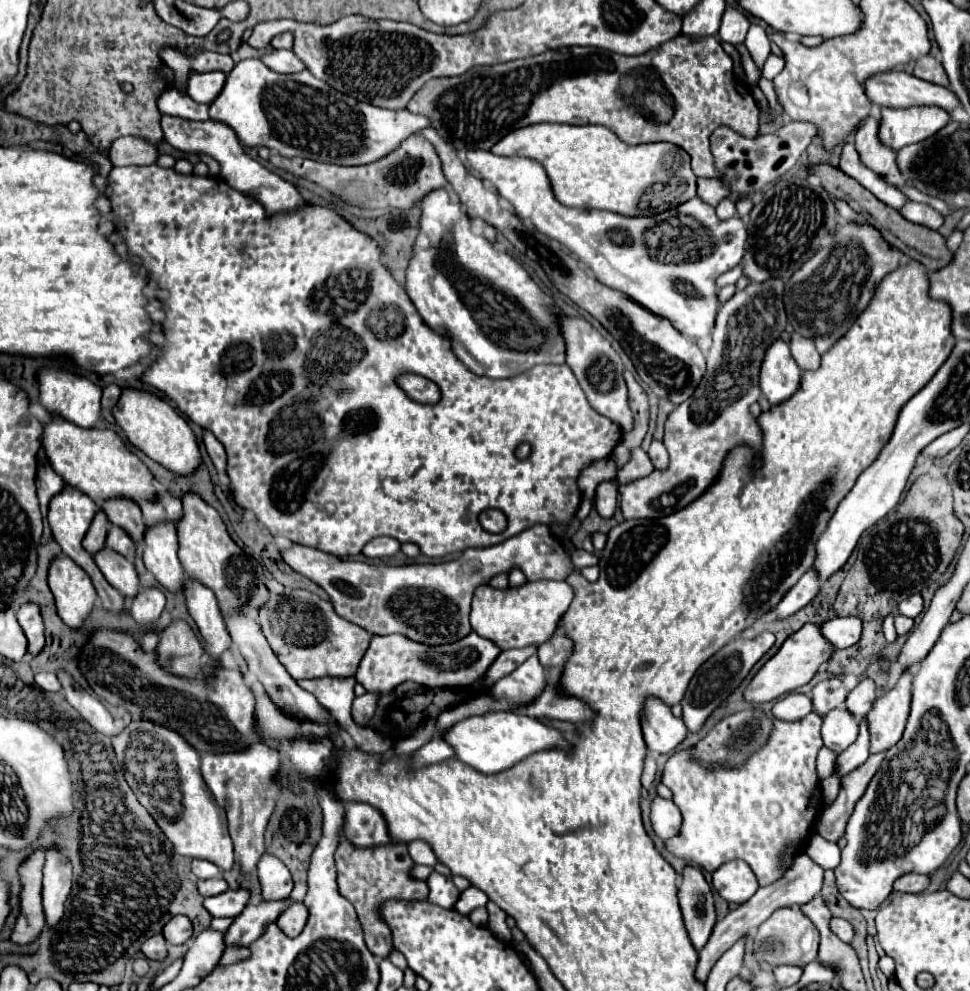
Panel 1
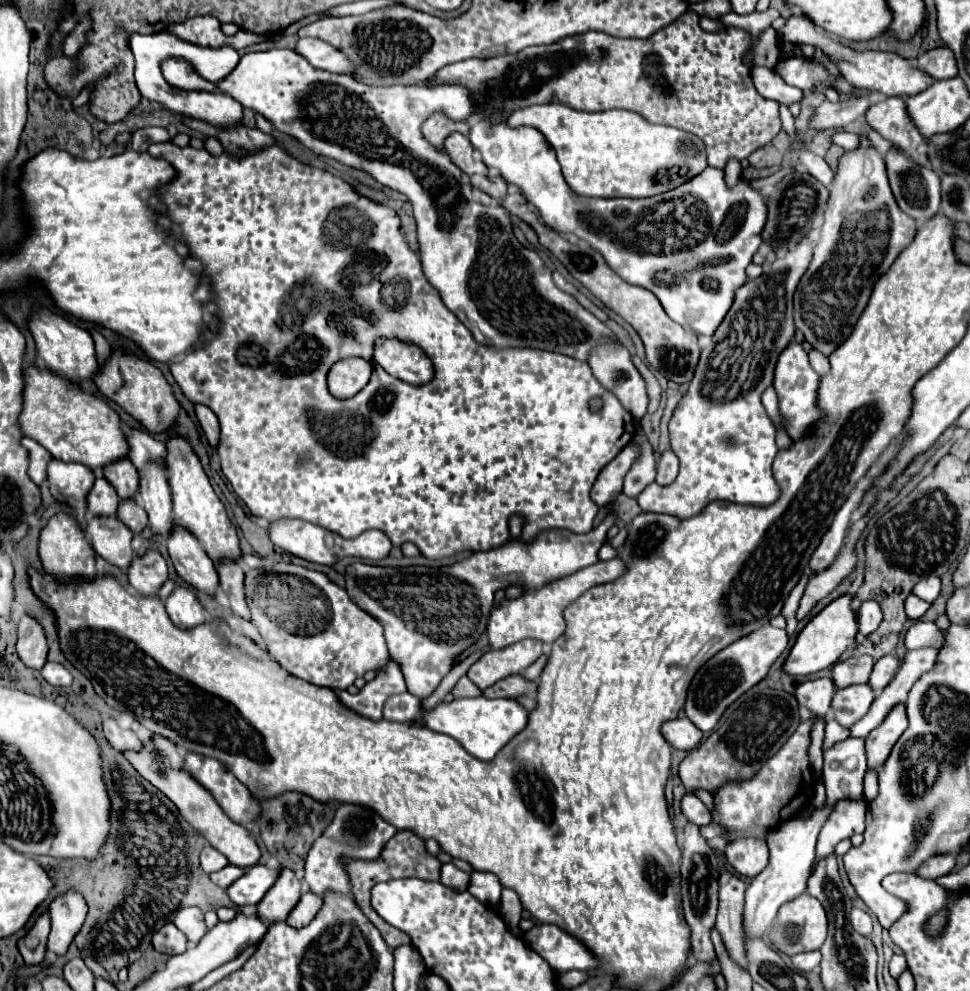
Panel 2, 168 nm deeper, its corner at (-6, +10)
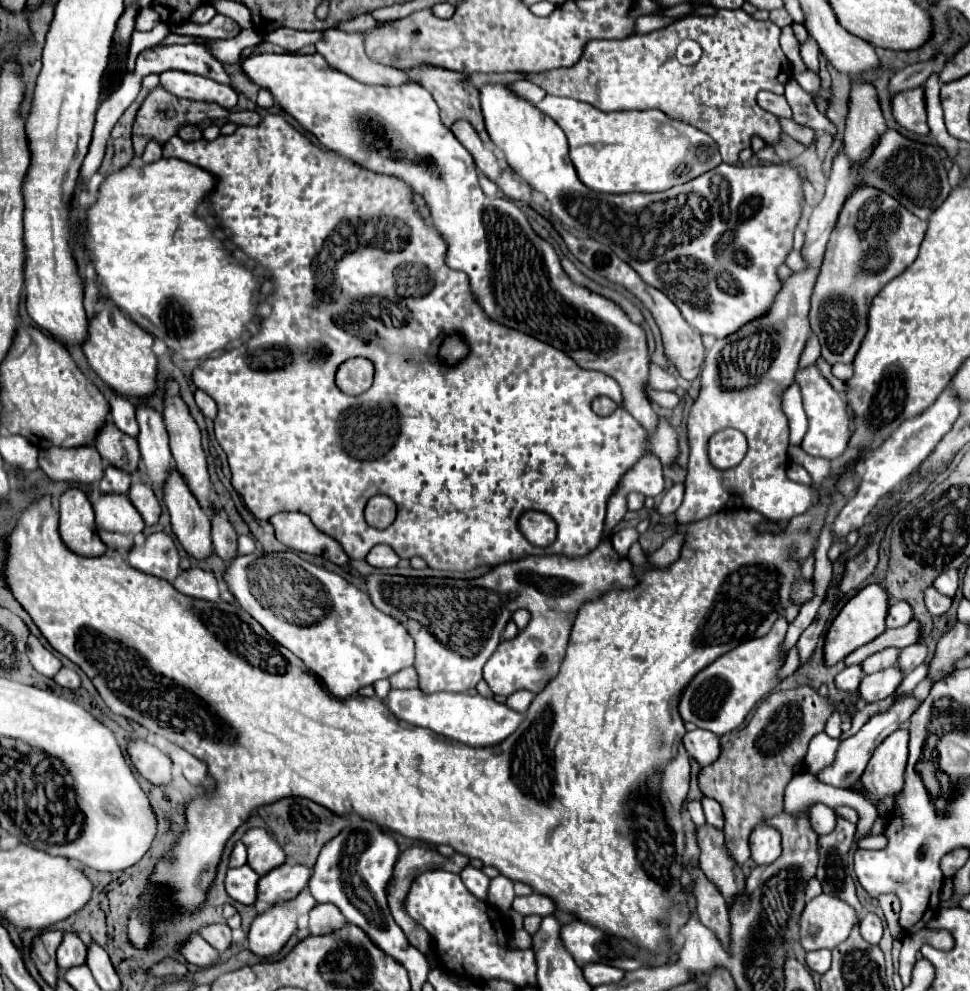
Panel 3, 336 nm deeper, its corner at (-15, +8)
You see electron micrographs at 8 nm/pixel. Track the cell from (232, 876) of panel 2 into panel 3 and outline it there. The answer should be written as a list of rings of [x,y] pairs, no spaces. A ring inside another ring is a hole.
[[[238,866],[238,868],[230,868],[224,880],[226,892],[242,904],[254,904],[256,900],[256,884],[258,884],[260,876],[248,866]]]

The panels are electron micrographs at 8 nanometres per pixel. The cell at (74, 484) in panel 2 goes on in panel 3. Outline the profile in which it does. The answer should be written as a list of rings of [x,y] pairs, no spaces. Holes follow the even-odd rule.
[[[82,446],[78,450],[48,448],[40,450],[40,468],[54,482],[92,484],[104,476],[104,462],[94,446]]]

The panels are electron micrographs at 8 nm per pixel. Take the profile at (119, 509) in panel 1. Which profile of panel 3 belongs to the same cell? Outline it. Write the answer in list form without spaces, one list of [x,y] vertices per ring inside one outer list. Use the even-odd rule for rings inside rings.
[[[108,422],[100,430],[96,438],[96,450],[114,468],[120,468],[128,474],[134,474],[138,470],[140,462],[138,442],[134,438],[128,438],[126,434],[120,434],[120,430],[116,430],[112,422]]]

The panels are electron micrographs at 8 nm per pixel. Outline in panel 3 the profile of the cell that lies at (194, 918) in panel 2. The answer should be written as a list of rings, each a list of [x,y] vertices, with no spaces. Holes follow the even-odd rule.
[[[208,924],[200,928],[200,936],[218,952],[224,952],[230,946],[230,928],[228,924]]]

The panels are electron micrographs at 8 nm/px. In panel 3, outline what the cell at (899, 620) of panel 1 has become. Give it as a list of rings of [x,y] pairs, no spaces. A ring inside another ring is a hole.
[[[928,588],[928,590],[924,592],[924,602],[926,602],[926,608],[928,608],[928,612],[930,612],[932,616],[942,616],[942,614],[950,608],[952,598],[948,598],[948,596],[944,596],[944,594],[936,594],[936,590]]]

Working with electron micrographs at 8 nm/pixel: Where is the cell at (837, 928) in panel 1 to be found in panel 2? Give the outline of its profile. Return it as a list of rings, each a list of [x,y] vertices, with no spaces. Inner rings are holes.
[[[853,908],[851,910],[851,924],[855,928],[855,932],[863,934],[863,936],[869,936],[871,930],[873,930],[873,920],[871,916],[865,912],[865,910],[859,910],[859,908]]]

